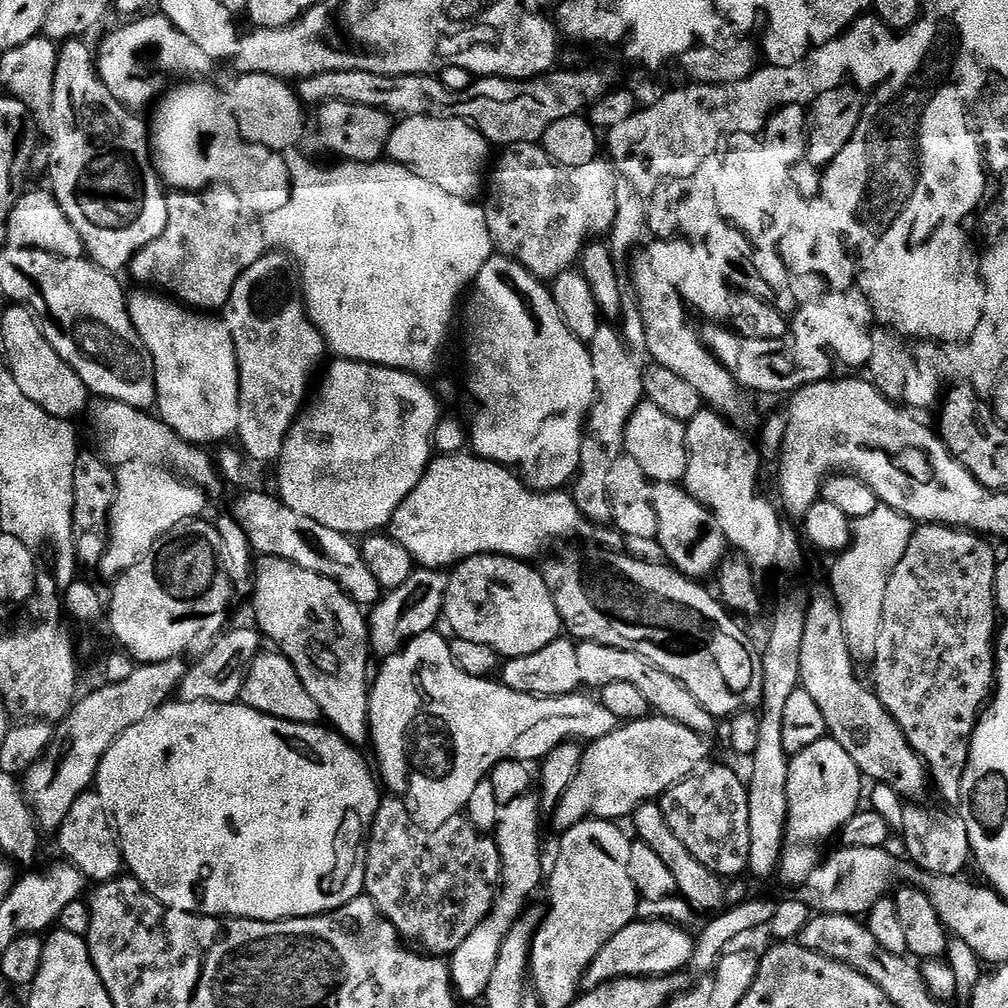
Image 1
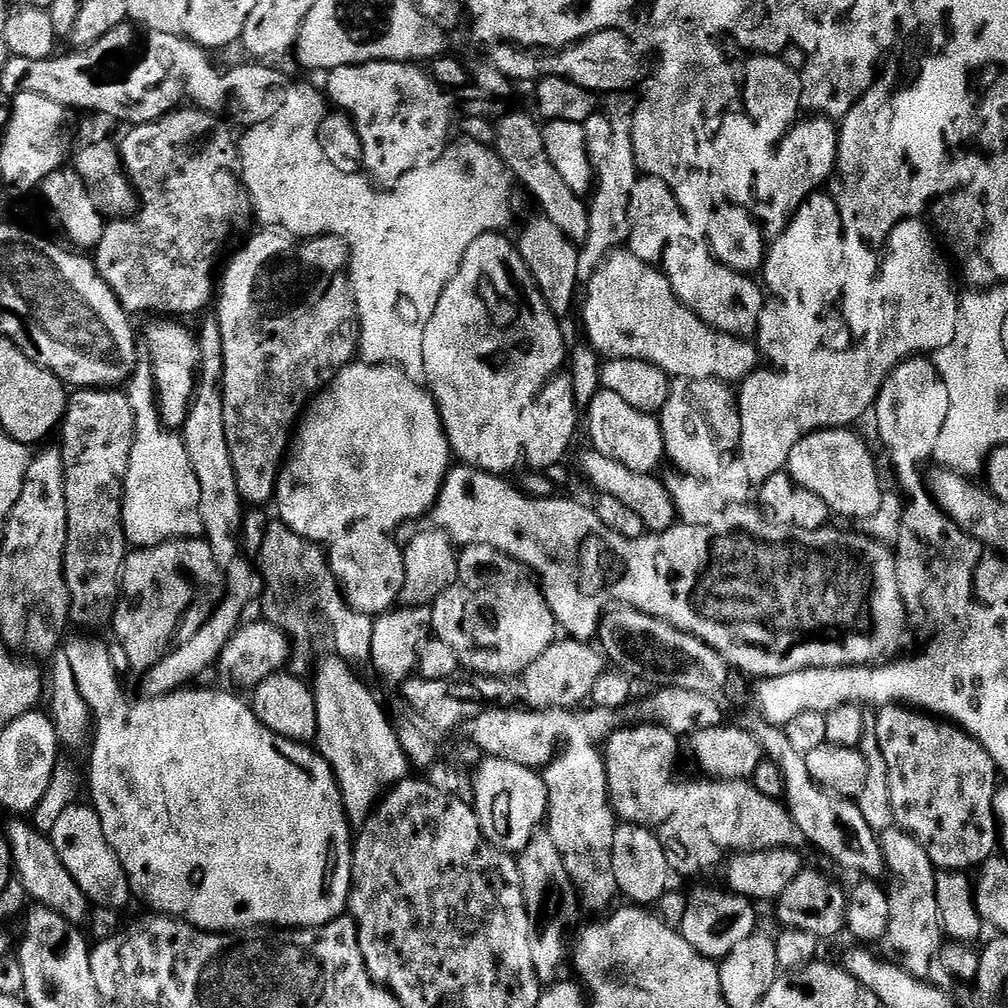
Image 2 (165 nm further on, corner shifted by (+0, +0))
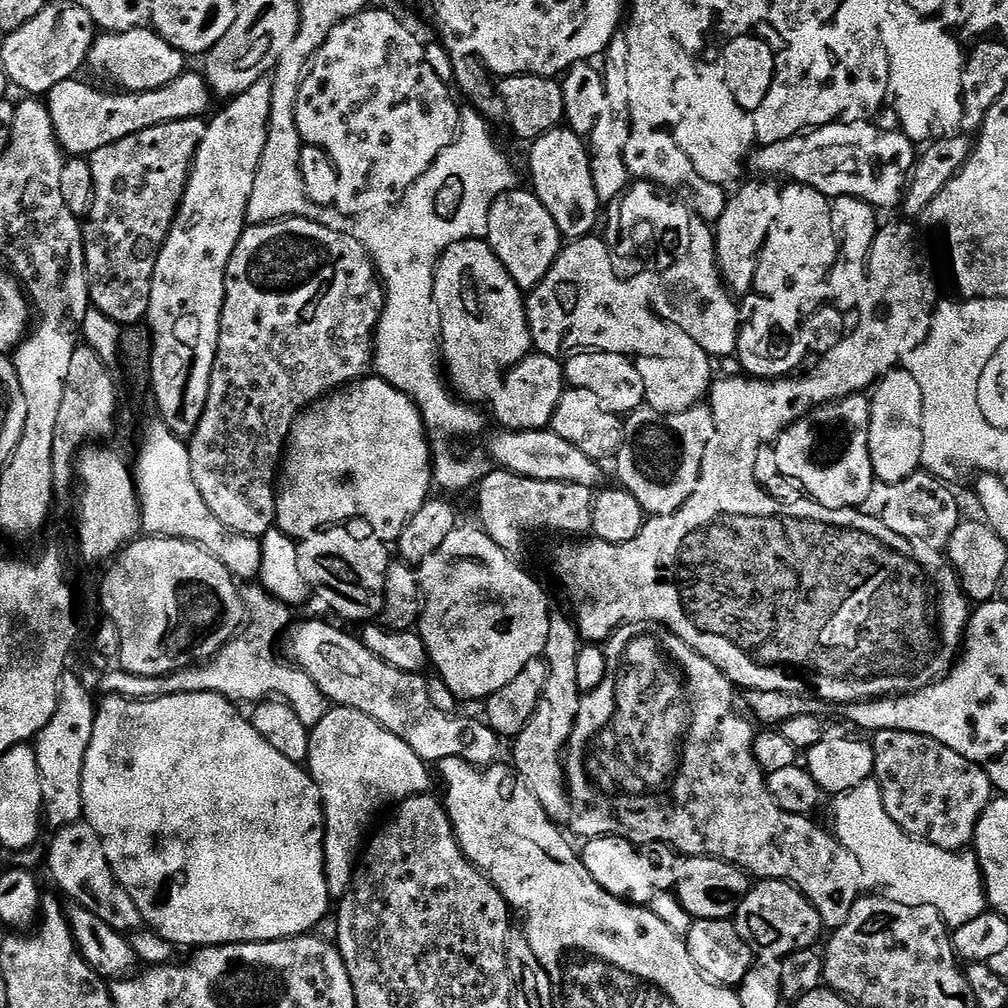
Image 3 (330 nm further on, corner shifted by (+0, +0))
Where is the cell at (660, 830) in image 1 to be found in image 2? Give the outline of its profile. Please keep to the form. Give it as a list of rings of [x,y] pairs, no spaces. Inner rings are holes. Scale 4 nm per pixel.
[[[700,888],[687,897],[686,907],[679,917],[678,931],[684,940],[700,955],[713,962],[723,961],[746,938],[757,931],[756,912],[745,897],[735,894],[723,896],[716,888]]]

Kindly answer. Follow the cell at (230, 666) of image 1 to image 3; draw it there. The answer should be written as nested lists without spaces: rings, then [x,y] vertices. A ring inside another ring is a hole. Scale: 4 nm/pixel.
[[[300,620],[289,627],[282,640],[288,663],[301,668],[333,705],[353,708],[377,720],[426,762],[462,758],[467,764],[485,769],[499,761],[501,737],[487,723],[448,715],[430,702],[428,681],[423,675],[403,672],[374,654],[355,636],[324,620]]]

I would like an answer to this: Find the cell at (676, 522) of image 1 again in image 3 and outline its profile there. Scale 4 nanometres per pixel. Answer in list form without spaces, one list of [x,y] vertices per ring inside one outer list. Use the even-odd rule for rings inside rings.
[[[551,430],[538,432],[509,432],[499,433],[492,440],[491,459],[505,472],[513,472],[515,476],[534,478],[542,482],[566,482],[574,486],[586,486],[595,489],[596,483],[603,478],[604,472],[597,461],[592,460],[578,446],[566,442],[558,433]]]

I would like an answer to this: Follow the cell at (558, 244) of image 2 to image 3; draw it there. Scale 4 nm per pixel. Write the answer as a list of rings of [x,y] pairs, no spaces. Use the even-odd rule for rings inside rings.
[[[522,191],[506,192],[493,202],[486,239],[516,285],[522,290],[531,290],[538,287],[550,266],[554,266],[562,247],[562,235],[534,191]]]

